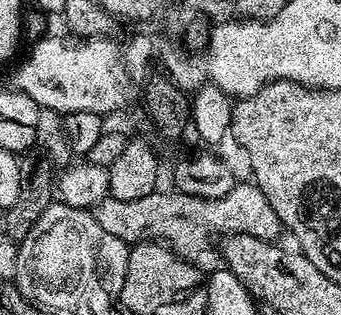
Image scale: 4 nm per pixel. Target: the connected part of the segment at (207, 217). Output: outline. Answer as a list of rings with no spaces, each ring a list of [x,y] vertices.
[[[238,182],[228,195],[220,199],[201,199],[178,191],[170,192],[156,189],[142,199],[128,201],[108,195],[94,206],[93,212],[97,223],[101,223],[109,235],[117,235],[117,239],[128,243],[154,241],[166,244],[179,258],[197,267],[203,275],[209,275],[220,268],[221,253],[218,246],[212,243],[216,236],[217,239],[245,233],[262,241],[275,241],[279,239],[279,233],[282,234],[283,228],[277,213],[265,199],[264,193],[252,182]]]

